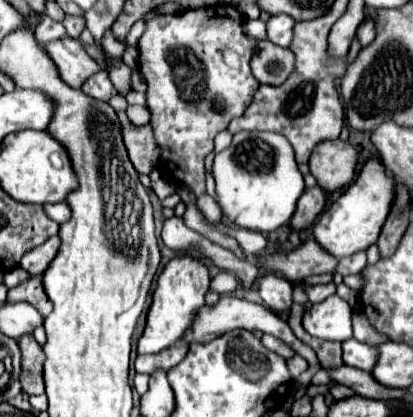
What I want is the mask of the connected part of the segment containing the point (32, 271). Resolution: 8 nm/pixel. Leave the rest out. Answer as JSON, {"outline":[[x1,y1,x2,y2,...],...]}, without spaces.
{"outline":[[51,237,43,245,39,245,37,249,31,249,29,253,25,253,25,257,21,259,21,267,29,275,43,275,45,269,55,259,55,255,59,253,59,247,61,247,61,239,59,237]]}

